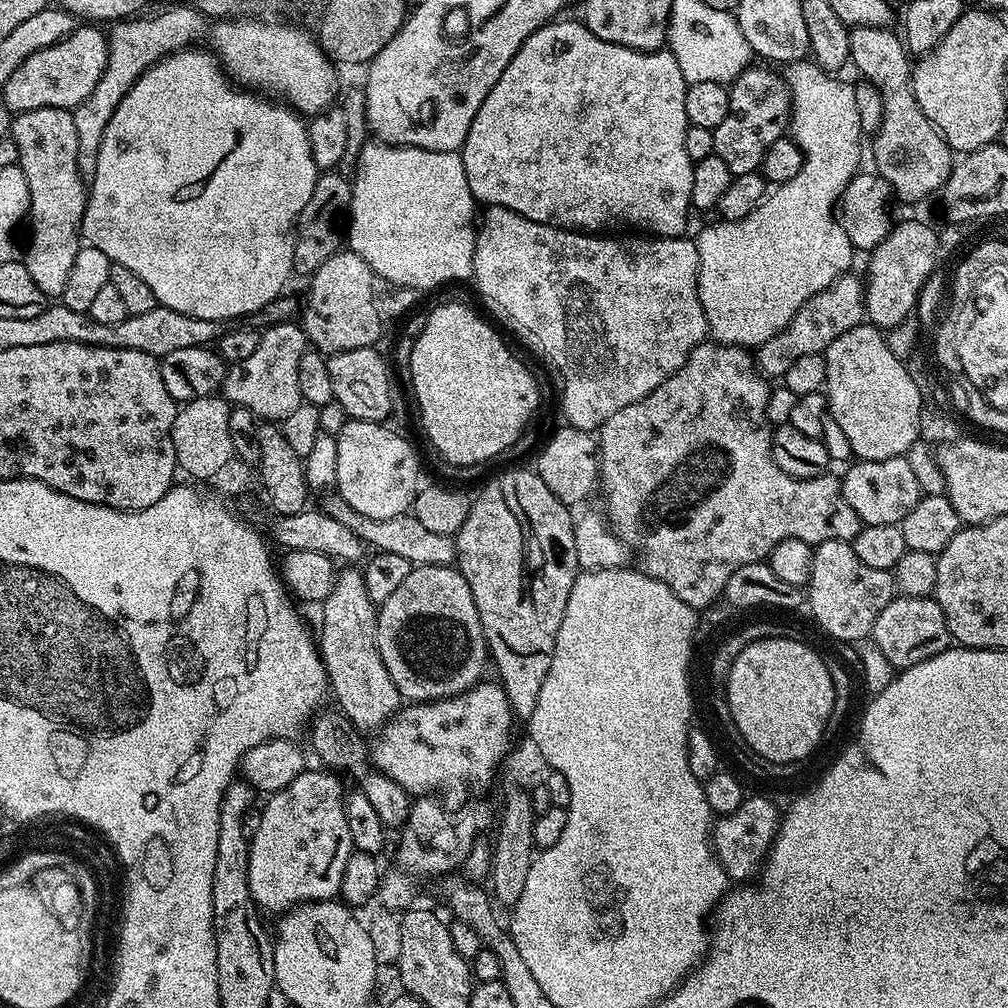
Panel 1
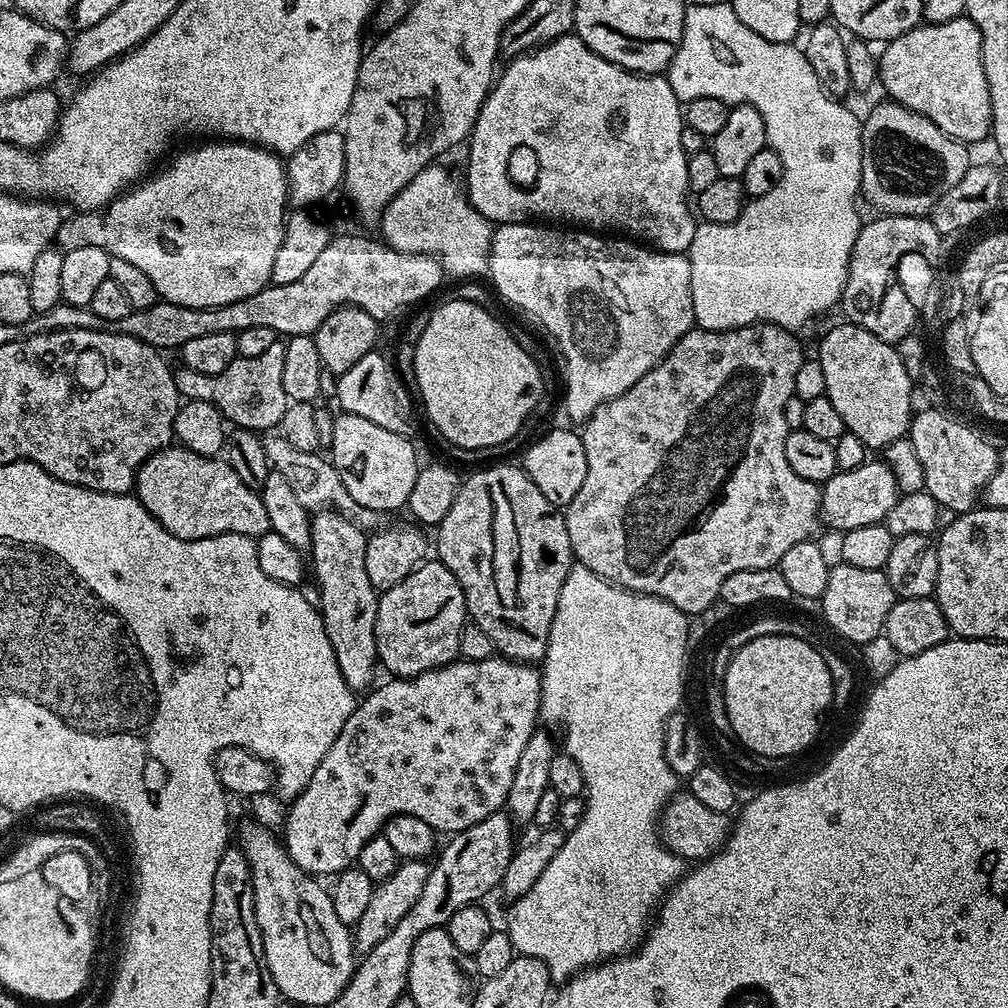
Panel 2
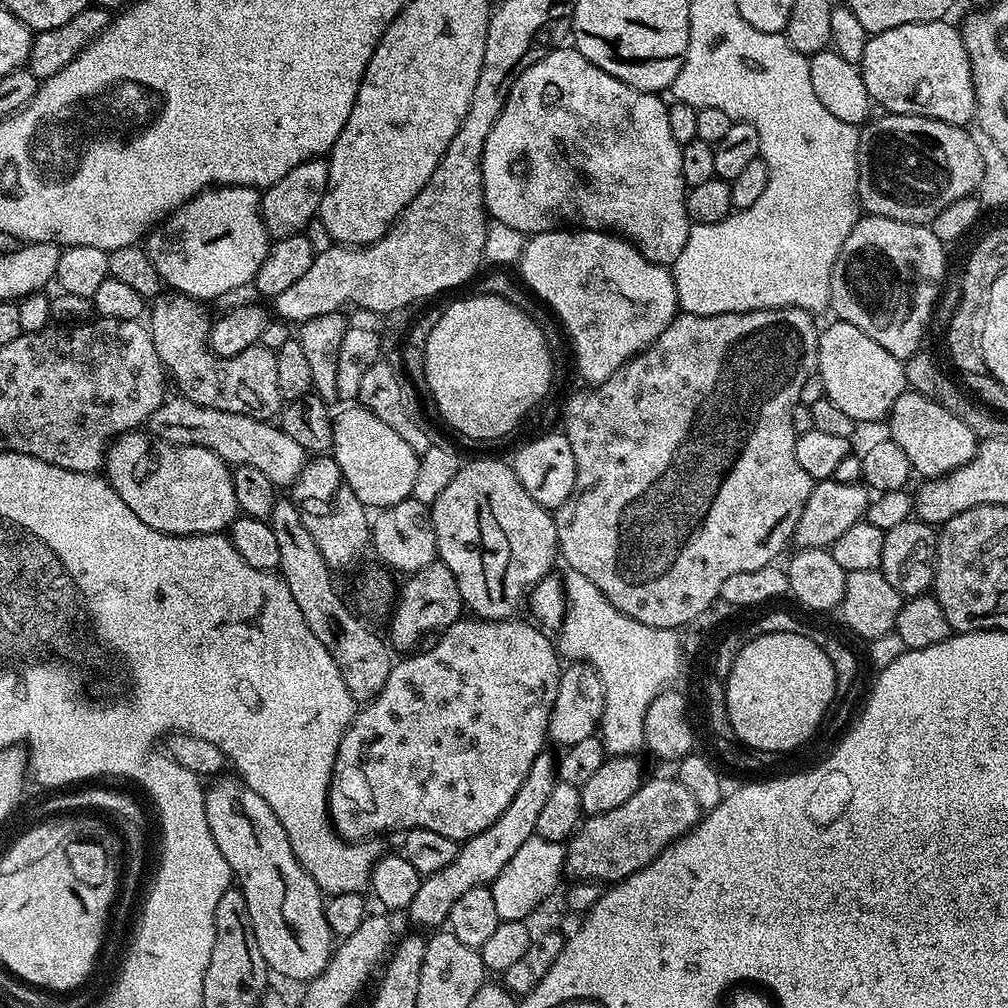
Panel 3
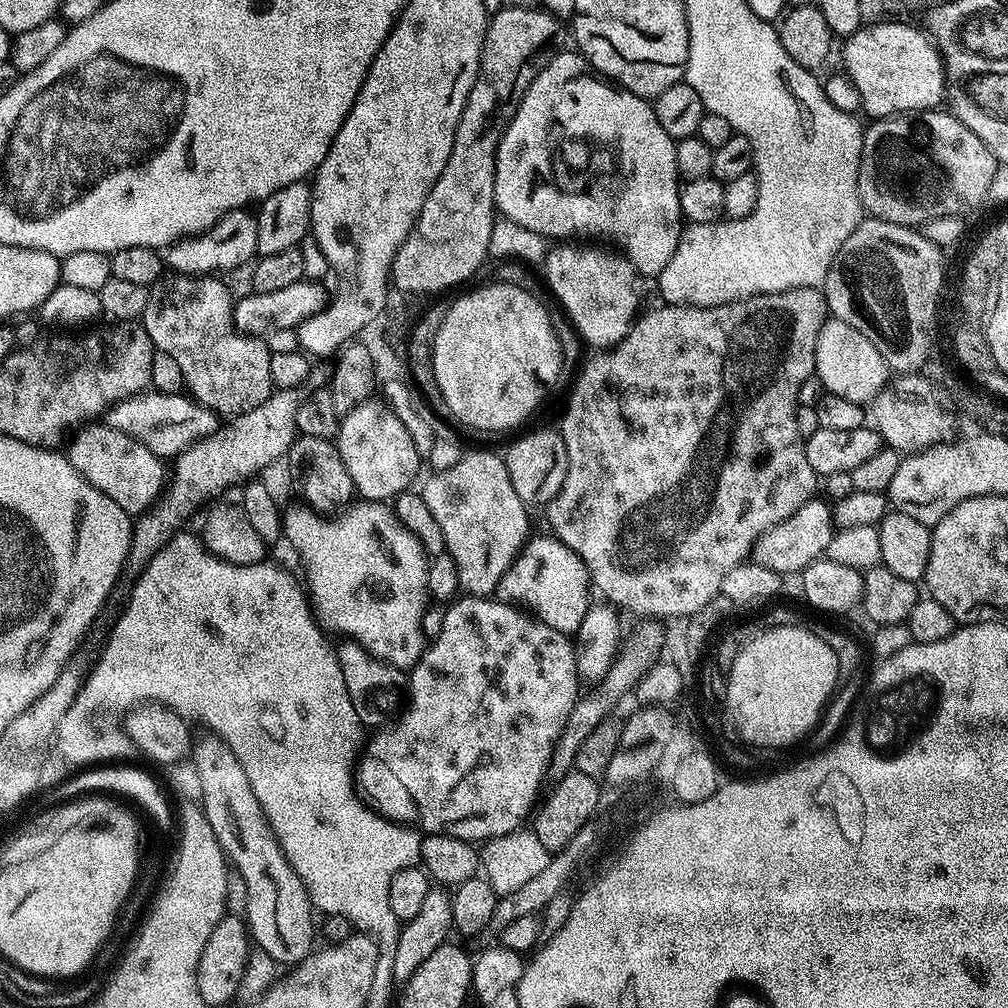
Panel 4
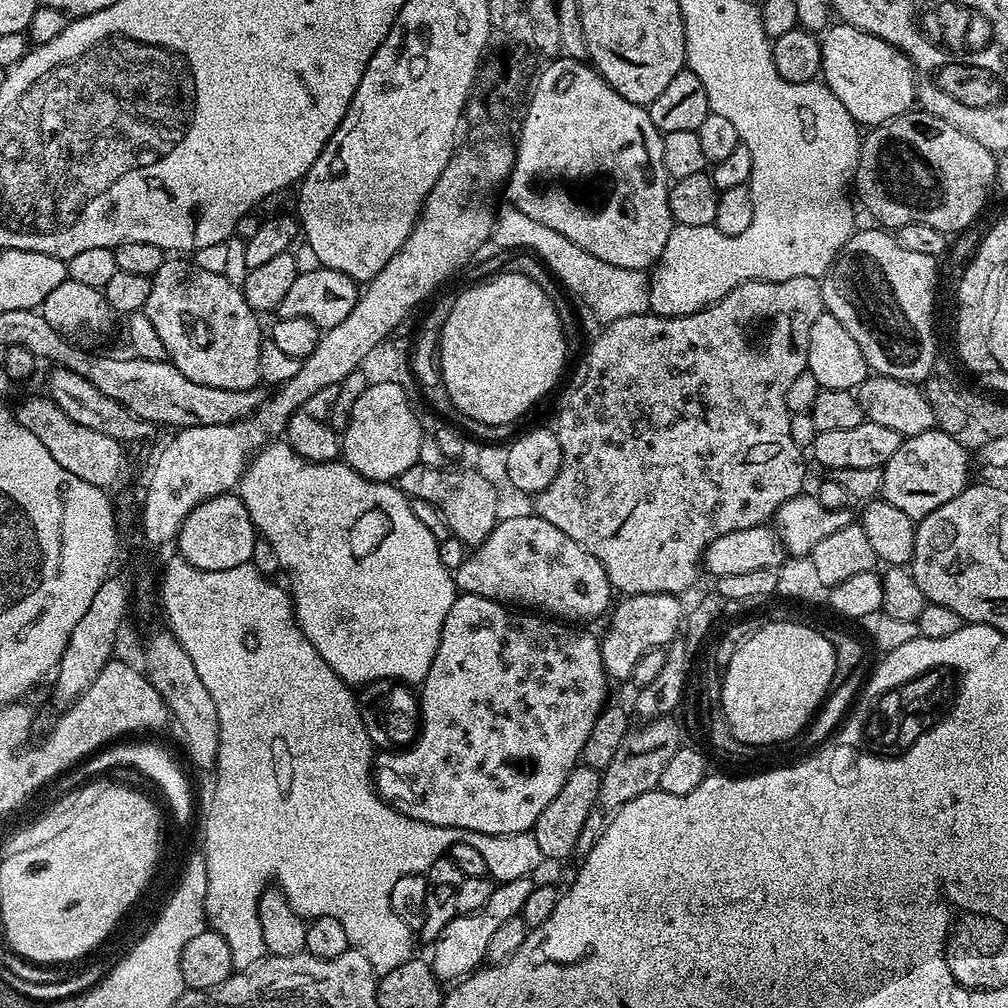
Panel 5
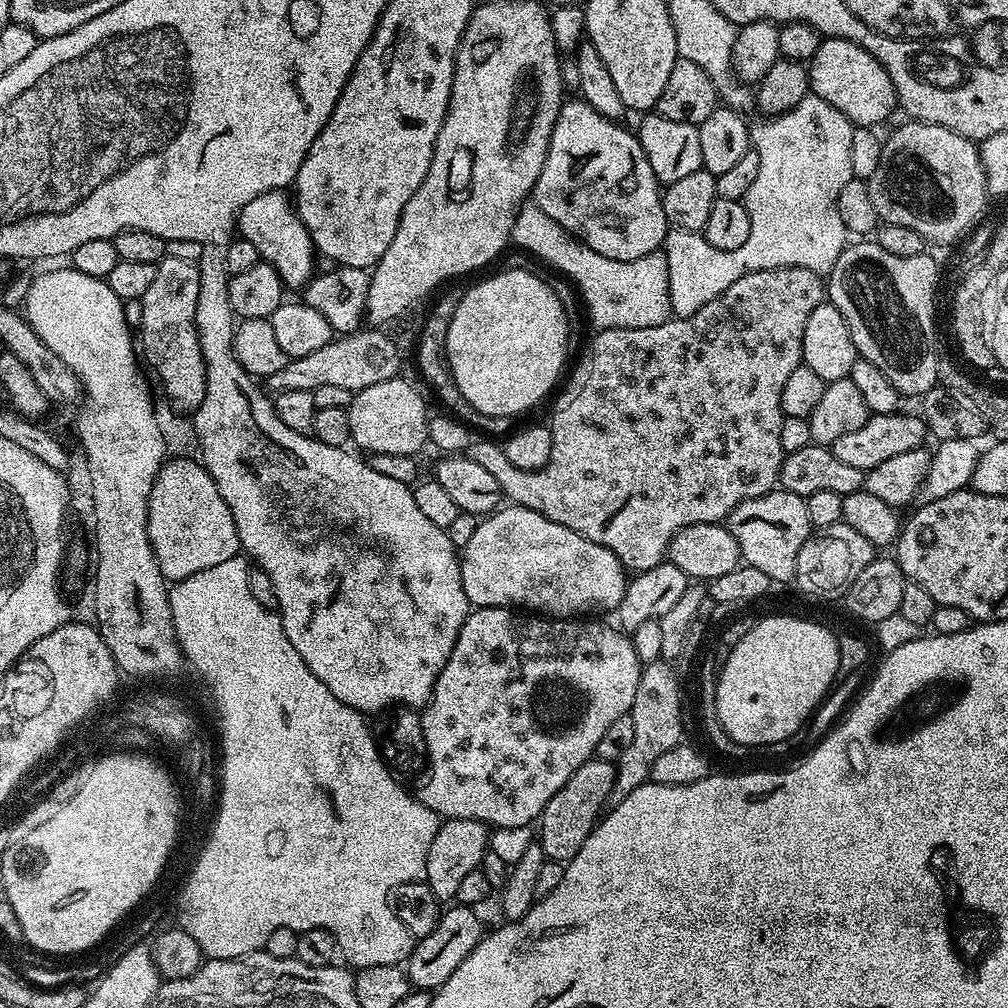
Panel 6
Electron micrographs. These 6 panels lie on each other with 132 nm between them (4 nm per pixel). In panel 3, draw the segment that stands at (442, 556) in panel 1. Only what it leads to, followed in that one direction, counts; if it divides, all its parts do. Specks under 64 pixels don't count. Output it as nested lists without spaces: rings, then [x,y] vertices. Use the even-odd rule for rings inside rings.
[[[173,395],[165,398],[148,419],[146,428],[157,440],[165,440],[171,444],[189,444],[208,448],[218,454],[229,466],[245,464],[254,466],[254,470],[262,470],[266,478],[277,486],[295,484],[300,472],[306,465],[306,453],[290,434],[286,434],[275,423],[250,418],[246,414],[230,414],[226,410],[214,410],[201,404],[190,402],[185,396]]]

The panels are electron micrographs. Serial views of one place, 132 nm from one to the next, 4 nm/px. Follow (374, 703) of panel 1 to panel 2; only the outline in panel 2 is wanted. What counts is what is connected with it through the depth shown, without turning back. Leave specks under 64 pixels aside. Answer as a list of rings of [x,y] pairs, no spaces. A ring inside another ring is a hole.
[[[325,510],[312,516],[310,572],[316,575],[316,584],[320,587],[318,607],[324,617],[330,646],[334,646],[334,658],[338,658],[338,670],[342,670],[346,686],[353,690],[371,689],[376,668],[378,672],[374,638],[378,593],[370,586],[370,577],[366,574],[367,541],[364,529],[340,513]]]

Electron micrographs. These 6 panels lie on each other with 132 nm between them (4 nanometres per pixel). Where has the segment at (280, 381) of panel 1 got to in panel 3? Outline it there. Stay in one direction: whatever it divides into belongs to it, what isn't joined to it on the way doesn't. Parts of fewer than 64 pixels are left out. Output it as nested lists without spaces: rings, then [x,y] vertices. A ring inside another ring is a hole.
[[[165,291],[150,304],[152,324],[150,331],[154,350],[158,350],[158,358],[164,365],[165,373],[177,384],[179,395],[185,396],[190,402],[201,404],[214,410],[226,410],[230,414],[246,414],[250,418],[271,421],[281,411],[282,401],[278,390],[276,371],[276,354],[270,348],[247,348],[234,358],[222,358],[208,349],[208,329],[210,316],[204,313],[205,305],[201,301],[184,296],[180,292]]]

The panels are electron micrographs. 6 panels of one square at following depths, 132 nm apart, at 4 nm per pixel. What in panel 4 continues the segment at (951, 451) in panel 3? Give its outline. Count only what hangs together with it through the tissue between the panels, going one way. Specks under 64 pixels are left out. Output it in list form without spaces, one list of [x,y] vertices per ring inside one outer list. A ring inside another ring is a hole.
[[[900,374],[889,379],[870,405],[871,427],[887,447],[901,454],[923,452],[934,444],[949,443],[954,436],[952,420],[953,413],[942,408],[931,382],[923,374]]]

